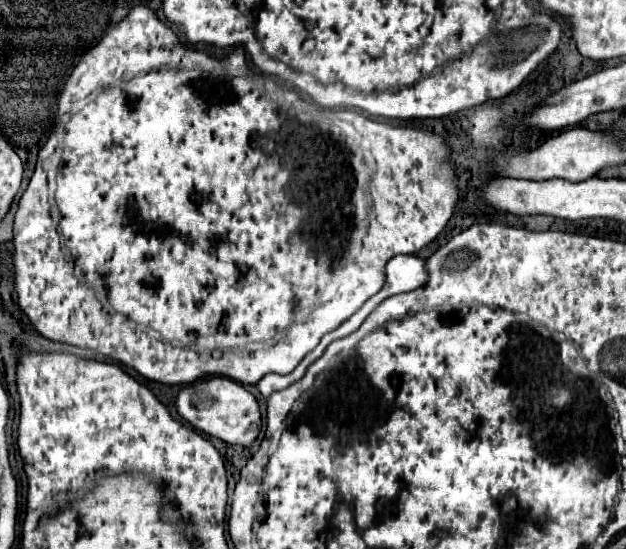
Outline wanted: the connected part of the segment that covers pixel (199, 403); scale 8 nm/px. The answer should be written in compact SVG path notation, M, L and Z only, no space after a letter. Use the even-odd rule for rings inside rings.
M214 375L186 385L176 395L176 409L194 429L230 445L250 445L260 433L262 417L256 397L230 377Z

